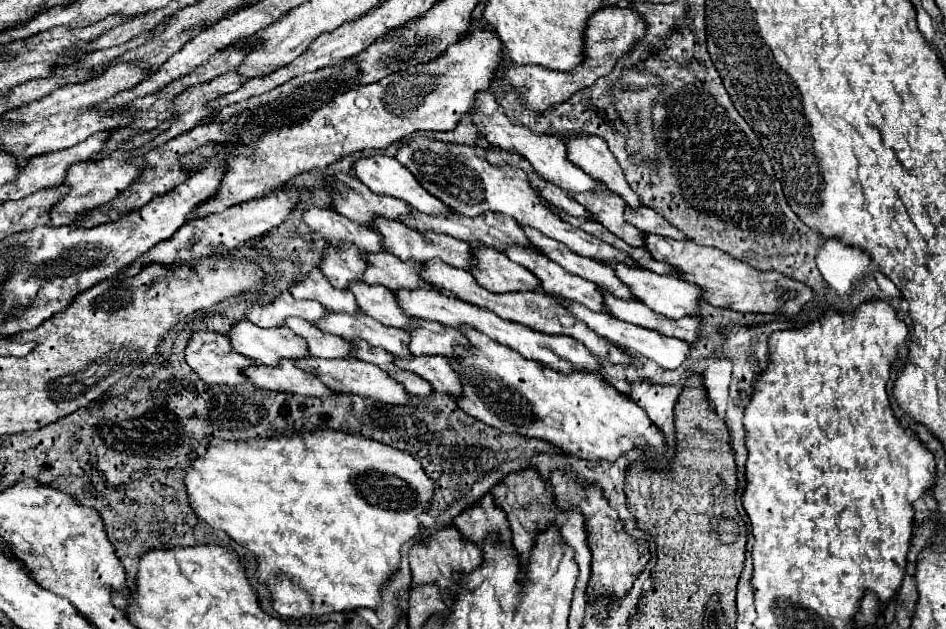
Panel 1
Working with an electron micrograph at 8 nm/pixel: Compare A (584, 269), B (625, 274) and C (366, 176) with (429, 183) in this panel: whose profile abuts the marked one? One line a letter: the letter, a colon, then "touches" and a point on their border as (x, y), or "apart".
A: touches (560, 242)
B: touches (618, 261)
C: touches (421, 184)

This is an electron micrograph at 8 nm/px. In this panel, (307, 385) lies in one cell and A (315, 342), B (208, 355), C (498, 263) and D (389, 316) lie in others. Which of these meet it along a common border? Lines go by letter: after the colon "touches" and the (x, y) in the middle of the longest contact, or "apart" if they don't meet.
A: apart
B: touches (244, 373)
C: apart
D: apart

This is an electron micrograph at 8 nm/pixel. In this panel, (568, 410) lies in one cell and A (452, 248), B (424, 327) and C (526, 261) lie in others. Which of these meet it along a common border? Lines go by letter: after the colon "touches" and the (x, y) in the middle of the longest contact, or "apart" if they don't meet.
A: apart
B: touches (460, 345)
C: apart

